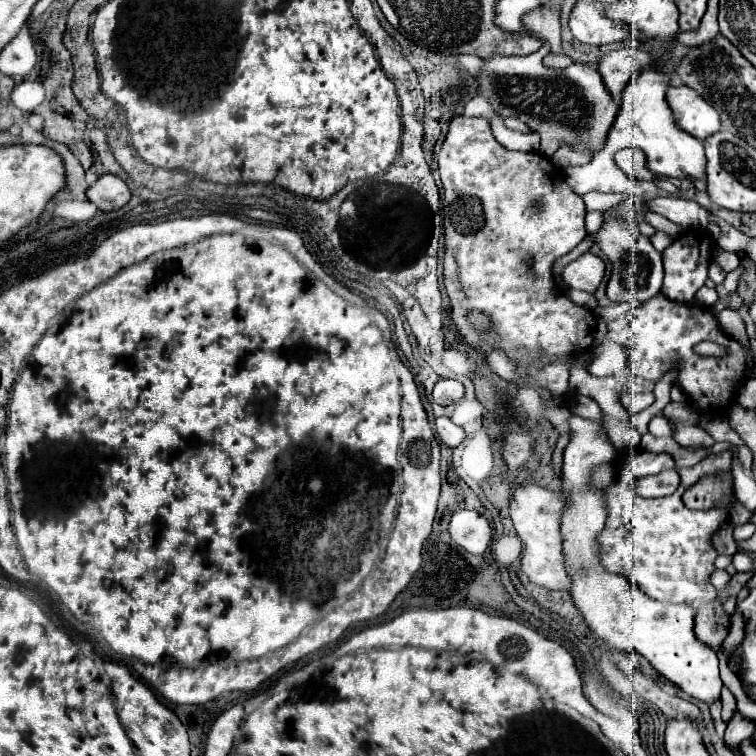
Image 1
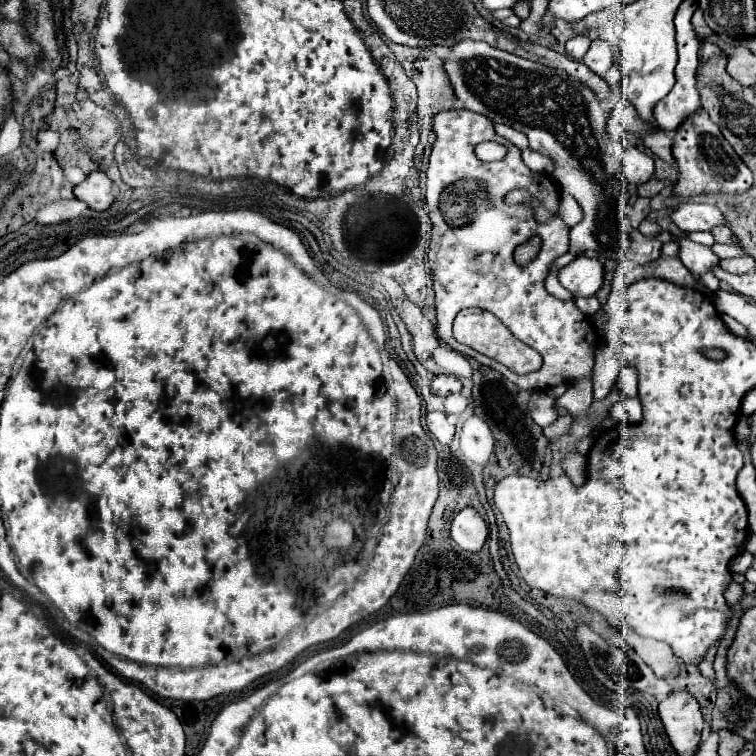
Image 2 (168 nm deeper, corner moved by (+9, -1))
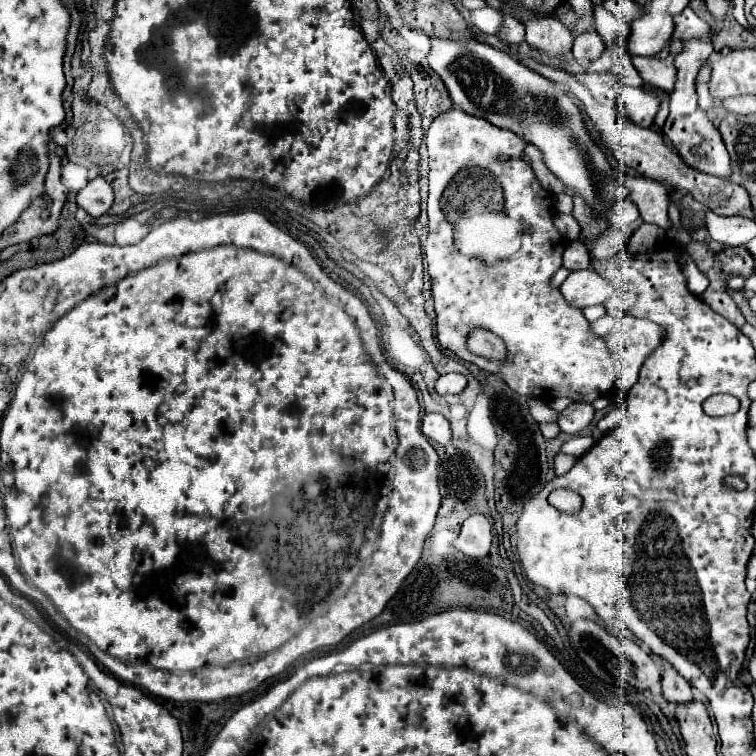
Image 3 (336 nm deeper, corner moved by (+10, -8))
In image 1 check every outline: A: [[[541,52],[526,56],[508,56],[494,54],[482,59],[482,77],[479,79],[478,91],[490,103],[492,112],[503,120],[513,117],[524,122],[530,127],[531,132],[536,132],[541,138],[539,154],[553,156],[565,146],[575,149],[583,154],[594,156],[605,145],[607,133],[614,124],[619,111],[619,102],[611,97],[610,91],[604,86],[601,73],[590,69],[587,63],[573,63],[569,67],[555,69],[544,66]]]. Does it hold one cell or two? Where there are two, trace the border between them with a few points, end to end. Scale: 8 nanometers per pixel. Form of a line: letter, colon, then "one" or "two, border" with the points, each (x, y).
A: one

